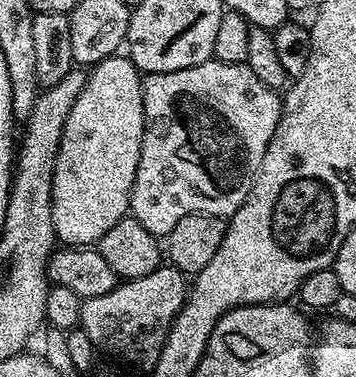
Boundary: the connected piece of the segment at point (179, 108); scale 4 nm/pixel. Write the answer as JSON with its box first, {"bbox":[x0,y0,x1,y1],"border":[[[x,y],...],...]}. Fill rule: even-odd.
{"bbox":[129,60,282,236],"border":[[[210,60],[203,64],[195,64],[191,68],[183,68],[179,72],[159,72],[158,74],[144,75],[141,83],[143,92],[143,112],[145,113],[145,131],[143,132],[143,144],[141,145],[141,155],[139,156],[139,168],[135,172],[133,181],[133,194],[129,198],[129,208],[131,217],[139,220],[147,232],[164,236],[183,220],[183,216],[188,214],[213,214],[216,218],[230,219],[238,208],[247,200],[249,188],[253,184],[253,177],[257,174],[257,169],[261,166],[263,156],[267,152],[267,144],[271,144],[271,136],[275,136],[277,121],[281,119],[282,95],[278,91],[267,88],[255,72],[245,63],[227,64]]]}

